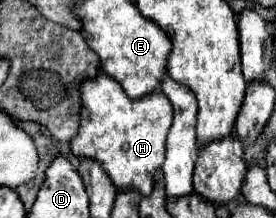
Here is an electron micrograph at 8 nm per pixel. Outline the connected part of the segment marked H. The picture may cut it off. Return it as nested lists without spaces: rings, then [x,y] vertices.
[[[106,73],[80,85],[82,111],[80,131],[72,139],[72,155],[102,163],[118,191],[134,189],[148,197],[154,187],[154,173],[166,159],[166,133],[172,125],[172,105],[162,91],[132,101],[124,89]]]

